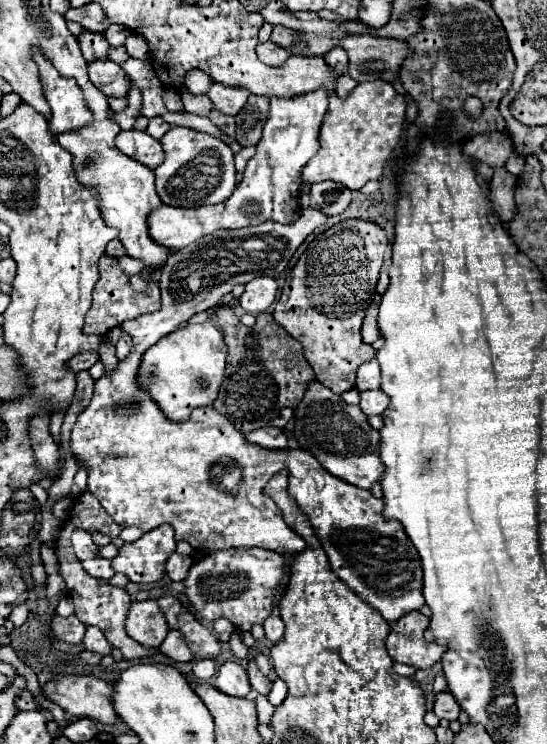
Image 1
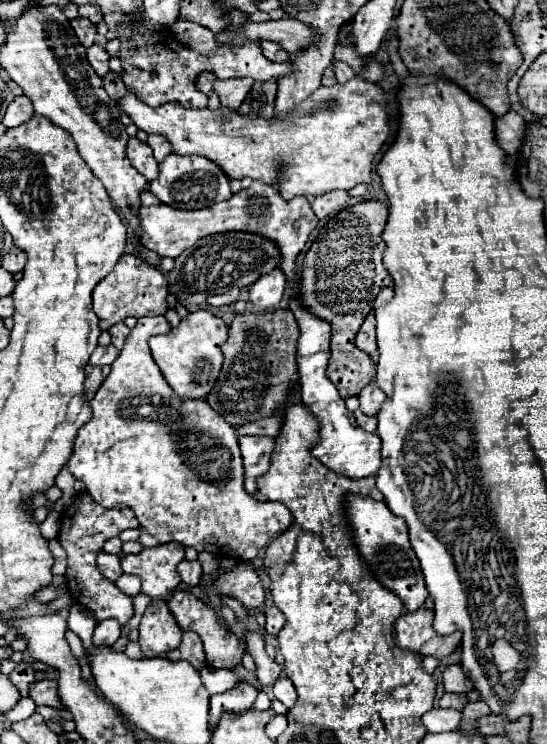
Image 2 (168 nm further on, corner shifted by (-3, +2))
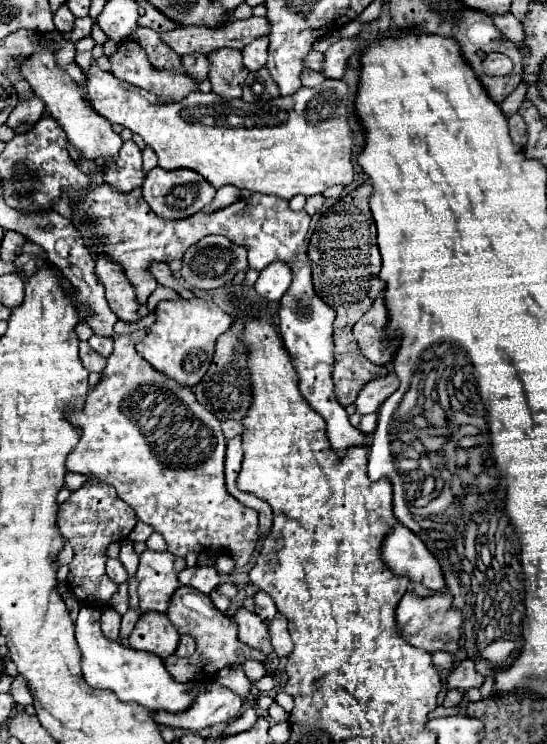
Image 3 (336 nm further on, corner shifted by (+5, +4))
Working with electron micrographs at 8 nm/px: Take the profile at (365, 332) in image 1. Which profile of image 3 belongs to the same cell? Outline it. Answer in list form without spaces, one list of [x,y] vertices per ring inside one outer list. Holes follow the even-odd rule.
[[[380,294],[370,310],[354,324],[354,338],[358,348],[362,348],[364,356],[374,364],[388,364],[392,358],[394,348],[382,350],[382,340],[386,338],[386,308],[384,296]]]

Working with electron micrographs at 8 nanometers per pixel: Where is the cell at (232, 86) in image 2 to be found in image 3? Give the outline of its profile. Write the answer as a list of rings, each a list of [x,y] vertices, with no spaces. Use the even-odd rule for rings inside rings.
[[[222,48],[218,52],[210,52],[206,58],[210,62],[208,80],[212,84],[212,92],[222,98],[240,98],[242,84],[248,76],[246,66],[242,64],[242,52]]]

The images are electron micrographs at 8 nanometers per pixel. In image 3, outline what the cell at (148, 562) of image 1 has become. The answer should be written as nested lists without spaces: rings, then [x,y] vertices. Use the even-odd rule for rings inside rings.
[[[144,550],[136,570],[140,610],[166,612],[170,596],[180,586],[176,574],[186,566],[184,558],[170,556],[170,552]]]

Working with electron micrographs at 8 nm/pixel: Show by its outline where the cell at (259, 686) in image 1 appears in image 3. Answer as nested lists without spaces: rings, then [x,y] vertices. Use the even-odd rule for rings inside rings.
[[[240,608],[236,612],[234,620],[238,622],[238,638],[244,644],[248,644],[250,648],[256,648],[258,652],[262,652],[266,656],[266,660],[264,660],[266,672],[276,670],[278,668],[278,656],[276,656],[276,652],[270,646],[266,624],[254,612],[244,610],[244,608]]]

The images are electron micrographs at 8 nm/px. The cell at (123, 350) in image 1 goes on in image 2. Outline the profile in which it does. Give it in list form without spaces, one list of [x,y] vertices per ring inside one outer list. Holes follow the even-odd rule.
[[[116,324],[116,326],[110,326],[108,332],[110,332],[110,338],[112,338],[112,344],[114,344],[118,350],[122,350],[122,346],[124,346],[128,334],[130,334],[130,328],[126,328],[124,324]]]

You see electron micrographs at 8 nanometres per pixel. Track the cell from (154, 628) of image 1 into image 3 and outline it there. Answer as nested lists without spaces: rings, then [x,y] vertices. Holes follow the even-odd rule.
[[[146,612],[138,618],[128,642],[134,650],[150,650],[160,658],[174,654],[180,634],[164,612]]]

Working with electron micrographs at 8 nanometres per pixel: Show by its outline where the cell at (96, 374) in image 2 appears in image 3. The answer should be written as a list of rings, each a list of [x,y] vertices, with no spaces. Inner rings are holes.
[[[80,342],[80,358],[82,358],[82,364],[88,372],[102,372],[106,366],[106,360],[96,356],[92,352],[92,348],[88,346],[88,342]]]

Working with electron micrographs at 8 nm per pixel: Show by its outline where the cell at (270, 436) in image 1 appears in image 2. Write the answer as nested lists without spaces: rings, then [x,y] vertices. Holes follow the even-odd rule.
[[[242,436],[240,452],[244,462],[244,490],[256,496],[256,478],[270,468],[270,458],[274,450],[274,440],[266,436]]]

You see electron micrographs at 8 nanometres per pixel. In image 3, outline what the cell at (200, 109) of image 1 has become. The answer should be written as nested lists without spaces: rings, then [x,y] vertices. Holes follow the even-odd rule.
[[[130,38],[123,40],[110,56],[110,64],[116,78],[154,92],[164,104],[182,100],[192,90],[198,90],[196,80],[190,80],[190,76],[178,76],[178,72],[158,72],[158,68],[148,62],[146,52],[142,52],[139,44]]]

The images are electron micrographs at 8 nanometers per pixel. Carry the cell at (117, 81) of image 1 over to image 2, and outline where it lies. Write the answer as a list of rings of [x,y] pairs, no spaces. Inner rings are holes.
[[[94,44],[94,46],[90,46],[88,50],[86,50],[86,54],[88,54],[88,62],[92,64],[92,68],[96,70],[96,74],[98,76],[104,76],[106,72],[108,72],[108,52],[102,48],[102,46],[98,46],[98,44]]]

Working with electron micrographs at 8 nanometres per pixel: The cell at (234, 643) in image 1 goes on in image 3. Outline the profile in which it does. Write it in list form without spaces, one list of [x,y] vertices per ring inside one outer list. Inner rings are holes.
[[[244,660],[244,672],[246,672],[246,676],[252,680],[252,682],[256,682],[256,680],[260,680],[262,676],[266,676],[266,670],[264,670],[264,664],[262,662],[258,662],[258,660]]]

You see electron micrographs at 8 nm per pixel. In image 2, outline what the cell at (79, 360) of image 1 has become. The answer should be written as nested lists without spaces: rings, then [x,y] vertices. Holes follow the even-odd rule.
[[[110,344],[110,346],[96,346],[94,354],[90,356],[90,364],[94,366],[106,366],[106,364],[112,364],[116,358],[118,358],[118,350]]]

